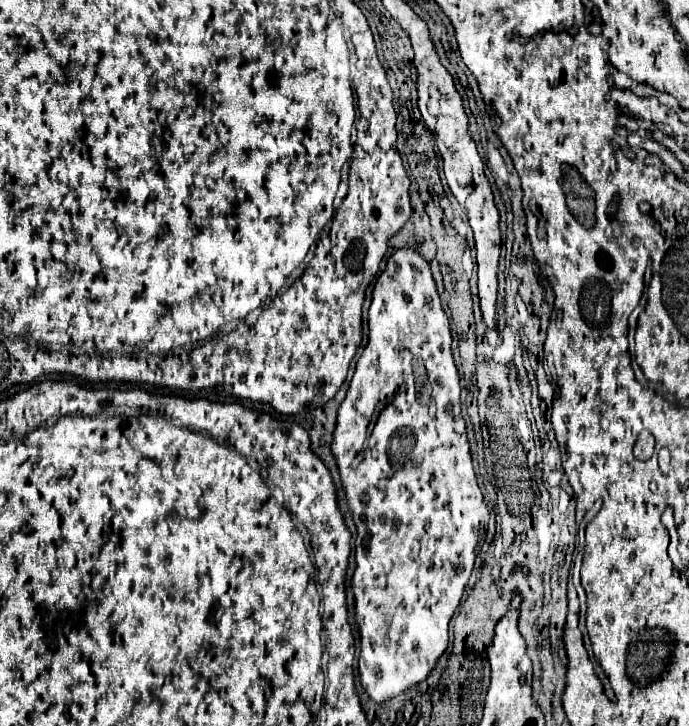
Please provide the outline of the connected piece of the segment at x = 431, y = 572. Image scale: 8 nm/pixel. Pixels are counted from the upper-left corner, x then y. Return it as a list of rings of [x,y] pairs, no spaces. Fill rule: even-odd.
[[[401,248],[387,260],[385,270],[381,272],[381,276],[375,282],[373,300],[369,306],[369,342],[367,342],[367,346],[365,346],[365,350],[357,362],[355,376],[351,380],[347,396],[345,396],[343,404],[339,406],[337,428],[335,428],[333,444],[331,444],[331,450],[335,454],[335,460],[337,460],[337,466],[341,472],[343,488],[347,490],[353,520],[357,520],[357,546],[355,546],[357,568],[353,574],[353,594],[355,594],[355,616],[357,616],[357,624],[361,630],[359,676],[361,676],[363,688],[369,692],[373,702],[385,702],[387,698],[395,698],[401,692],[405,692],[407,688],[413,688],[415,684],[423,682],[427,678],[427,674],[433,670],[433,666],[437,664],[437,660],[441,658],[441,654],[447,650],[449,620],[451,620],[451,616],[453,616],[453,612],[455,612],[455,608],[457,608],[457,604],[465,592],[465,584],[471,576],[477,550],[483,544],[483,534],[485,534],[485,528],[489,522],[489,510],[485,506],[483,494],[477,486],[477,478],[473,472],[471,452],[469,452],[469,442],[467,442],[467,428],[465,428],[465,420],[461,416],[461,406],[459,406],[459,394],[461,394],[459,374],[457,374],[457,366],[455,366],[453,356],[451,356],[449,318],[445,316],[445,312],[441,308],[437,286],[435,286],[435,280],[431,276],[429,264],[415,250]],[[371,420],[375,420],[375,422],[373,422],[373,430],[371,430],[371,438],[369,438],[369,448],[363,450],[363,444],[367,438],[367,426]],[[357,456],[361,456],[361,460],[357,466],[353,466],[353,460]]]

